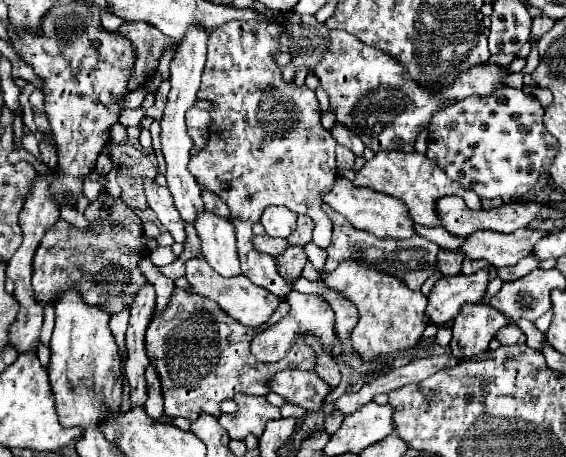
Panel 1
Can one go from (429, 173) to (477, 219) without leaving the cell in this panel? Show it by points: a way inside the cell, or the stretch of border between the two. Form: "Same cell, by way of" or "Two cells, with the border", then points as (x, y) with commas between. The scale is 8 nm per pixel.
Two cells, with the border (441, 225), (442, 220), (440, 212), (437, 210), (437, 202), (445, 196), (462, 196), (468, 207), (475, 210), (483, 209)

